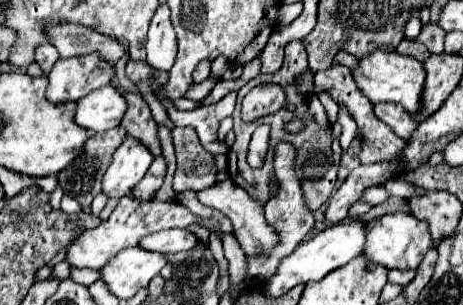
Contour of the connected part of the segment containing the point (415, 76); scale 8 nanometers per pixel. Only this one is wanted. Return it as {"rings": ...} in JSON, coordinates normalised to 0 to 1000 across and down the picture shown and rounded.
{"rings":[[[803,170],[799,184],[778,197],[778,216],[760,230],[760,249],[773,289],[786,302],[803,341],[816,334],[851,334],[877,354],[886,374],[903,374],[911,361],[911,302],[920,269],[920,230],[911,203],[890,184],[868,184],[860,170]]]}

